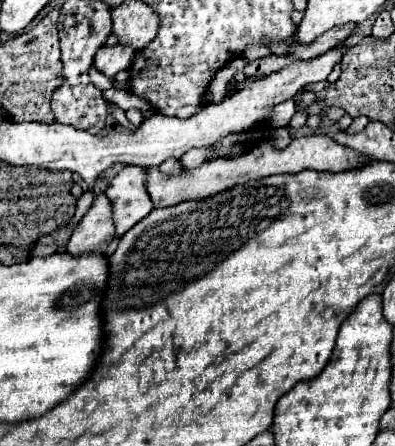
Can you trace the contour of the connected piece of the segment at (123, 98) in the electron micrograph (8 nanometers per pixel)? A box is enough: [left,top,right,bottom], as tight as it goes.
[102,88,154,118]

